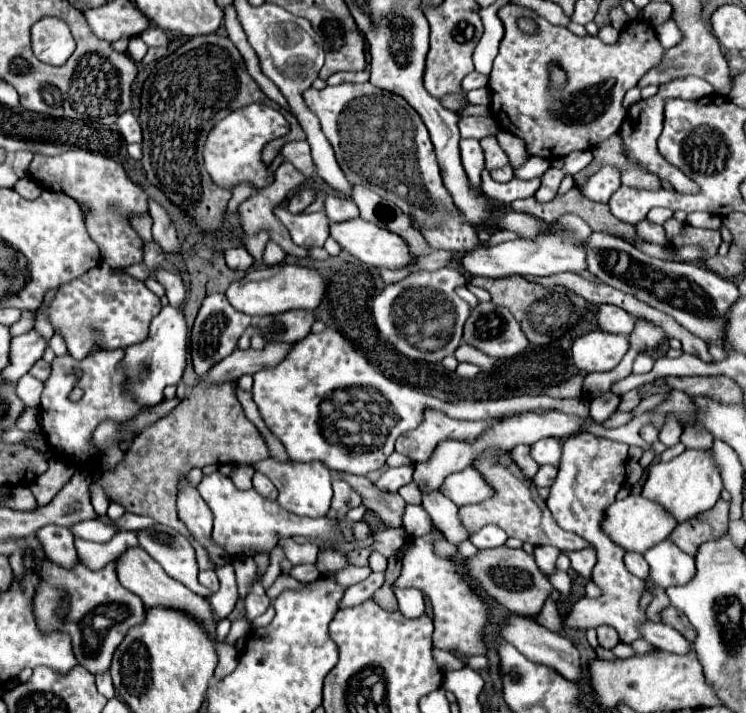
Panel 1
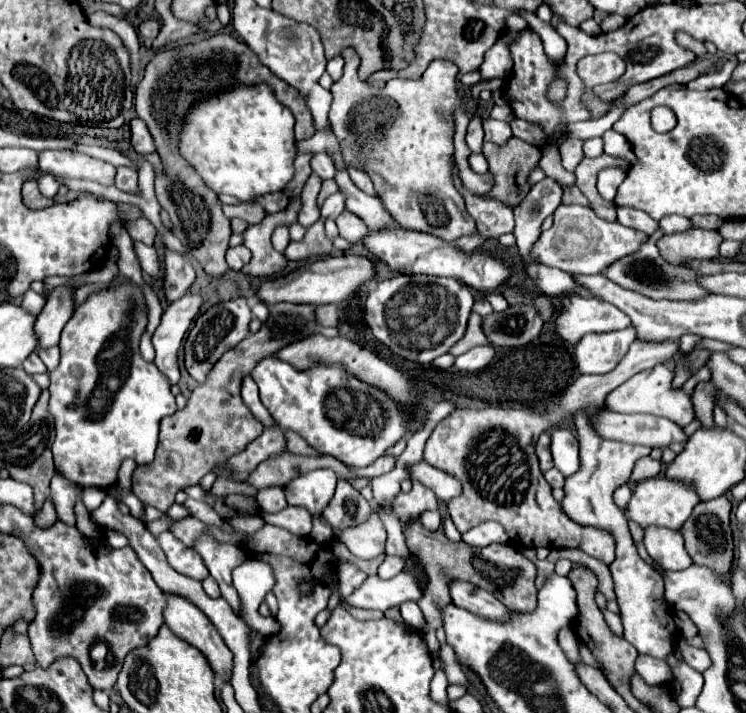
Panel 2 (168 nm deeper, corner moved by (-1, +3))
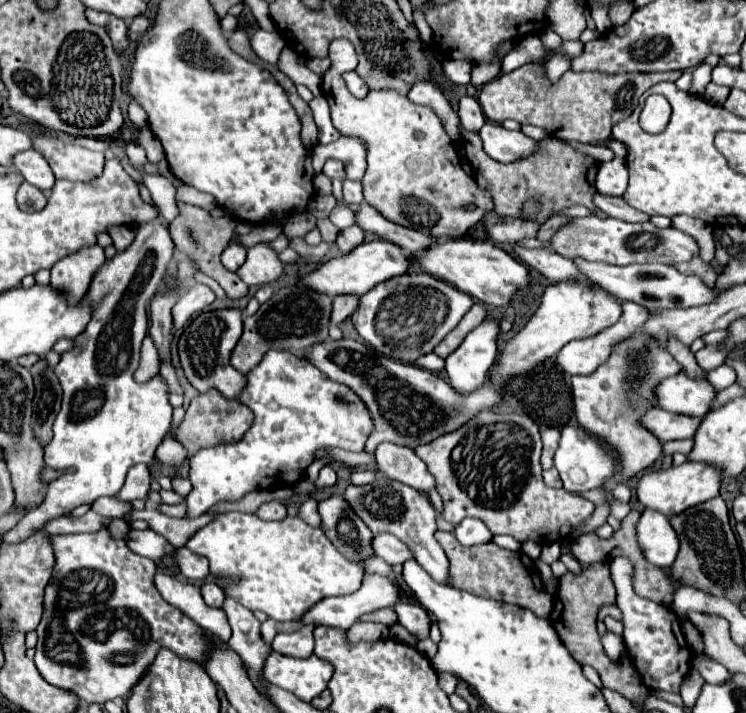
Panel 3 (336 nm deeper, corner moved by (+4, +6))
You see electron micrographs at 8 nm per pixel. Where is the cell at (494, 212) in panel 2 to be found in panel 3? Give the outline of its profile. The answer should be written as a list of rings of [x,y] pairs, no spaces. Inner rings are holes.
[[[487,211],[481,223],[485,227],[487,237],[495,243],[507,243],[507,241],[515,243],[517,239],[523,239],[523,237],[535,237],[535,231],[537,231],[535,221],[521,223],[515,217],[499,217],[495,211]]]

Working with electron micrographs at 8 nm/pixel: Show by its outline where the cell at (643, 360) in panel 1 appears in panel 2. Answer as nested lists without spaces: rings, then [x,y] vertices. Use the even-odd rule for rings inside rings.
[[[658,364],[650,370],[644,370],[636,376],[632,376],[622,386],[618,386],[612,394],[608,394],[606,406],[614,412],[644,412],[644,414],[664,416],[664,418],[676,422],[678,426],[688,426],[694,420],[692,396],[680,388],[674,388],[672,378],[674,378],[674,370],[670,370],[664,364]]]

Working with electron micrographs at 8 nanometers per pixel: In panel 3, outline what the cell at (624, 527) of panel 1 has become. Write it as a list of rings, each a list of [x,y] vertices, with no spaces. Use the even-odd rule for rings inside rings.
[[[685,461],[679,467],[669,467],[669,469],[659,469],[653,473],[645,473],[639,483],[637,483],[637,499],[643,507],[661,511],[667,517],[679,515],[689,507],[695,507],[703,501],[709,501],[719,495],[719,485],[721,485],[721,473],[713,469],[711,465],[701,465],[695,461]]]

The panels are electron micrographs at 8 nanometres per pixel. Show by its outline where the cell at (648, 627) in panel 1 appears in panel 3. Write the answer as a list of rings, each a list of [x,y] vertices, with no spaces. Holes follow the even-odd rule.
[[[697,653],[697,655],[695,655],[693,667],[701,673],[701,677],[703,677],[707,683],[719,683],[719,681],[729,679],[729,671],[727,671],[721,663],[703,657],[703,653]]]

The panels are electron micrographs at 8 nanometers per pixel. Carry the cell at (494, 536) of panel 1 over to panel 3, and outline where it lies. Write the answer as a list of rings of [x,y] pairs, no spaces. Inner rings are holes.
[[[465,517],[461,525],[455,529],[455,537],[461,545],[481,545],[489,543],[493,539],[493,533],[487,529],[487,525],[475,517]]]

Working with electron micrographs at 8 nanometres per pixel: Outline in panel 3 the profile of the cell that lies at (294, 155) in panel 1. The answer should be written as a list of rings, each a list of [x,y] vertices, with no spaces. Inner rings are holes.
[[[327,159],[327,161],[325,161],[325,167],[323,167],[323,173],[325,173],[327,177],[339,177],[339,179],[345,177],[343,165],[341,165],[341,161],[337,161],[337,159]]]

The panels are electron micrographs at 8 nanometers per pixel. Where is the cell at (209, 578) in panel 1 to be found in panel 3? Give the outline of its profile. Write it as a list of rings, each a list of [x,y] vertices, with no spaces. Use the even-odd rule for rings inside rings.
[[[203,583],[201,585],[201,595],[203,595],[205,603],[211,605],[211,607],[221,607],[223,605],[225,593],[217,583]]]

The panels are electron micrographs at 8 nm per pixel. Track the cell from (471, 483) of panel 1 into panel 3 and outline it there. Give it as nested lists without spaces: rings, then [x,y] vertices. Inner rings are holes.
[[[381,443],[375,451],[375,461],[385,477],[401,481],[421,493],[429,493],[437,487],[427,465],[409,447]]]

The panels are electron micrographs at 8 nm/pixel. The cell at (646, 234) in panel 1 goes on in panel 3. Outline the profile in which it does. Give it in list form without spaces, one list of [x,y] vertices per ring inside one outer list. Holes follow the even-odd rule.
[[[595,195],[595,205],[601,211],[605,211],[609,217],[615,217],[615,219],[621,219],[621,221],[627,221],[627,223],[645,223],[645,221],[649,221],[649,215],[629,207],[621,197]]]

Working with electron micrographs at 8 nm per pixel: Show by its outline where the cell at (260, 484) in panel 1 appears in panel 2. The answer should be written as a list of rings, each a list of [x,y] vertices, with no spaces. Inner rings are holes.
[[[262,488],[258,492],[256,500],[258,500],[258,506],[264,512],[280,512],[280,510],[284,510],[288,506],[282,488]]]

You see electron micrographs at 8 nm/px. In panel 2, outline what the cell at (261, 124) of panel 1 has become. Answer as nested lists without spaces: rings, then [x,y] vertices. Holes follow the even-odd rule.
[[[268,84],[252,86],[232,86],[214,98],[198,98],[186,112],[182,128],[178,130],[178,148],[182,158],[196,168],[196,172],[210,184],[216,194],[230,194],[240,202],[250,202],[254,196],[282,192],[286,184],[294,178],[294,158],[296,158],[296,138],[294,138],[294,116],[282,106]]]

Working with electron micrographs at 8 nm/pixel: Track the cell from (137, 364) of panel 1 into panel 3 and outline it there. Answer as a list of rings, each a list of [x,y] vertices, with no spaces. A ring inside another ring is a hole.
[[[195,285],[173,307],[173,331],[185,327],[189,319],[193,319],[199,311],[207,309],[215,301],[215,293],[207,285]]]

